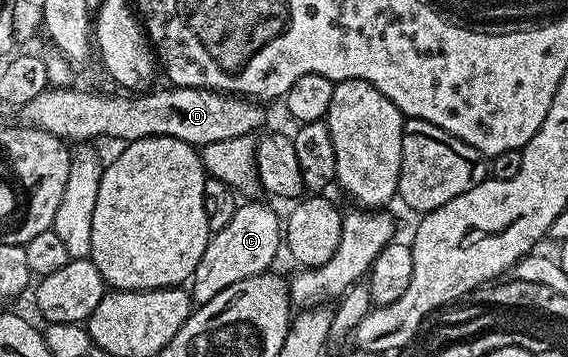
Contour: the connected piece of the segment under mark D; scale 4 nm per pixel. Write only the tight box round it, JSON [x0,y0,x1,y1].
[23,85,266,147]

